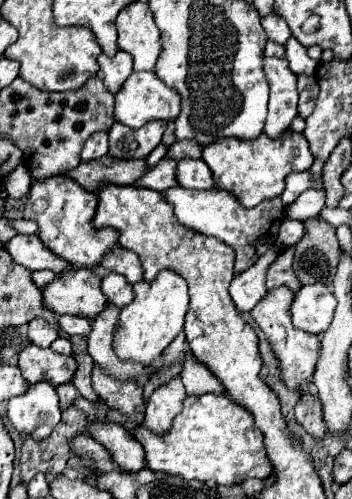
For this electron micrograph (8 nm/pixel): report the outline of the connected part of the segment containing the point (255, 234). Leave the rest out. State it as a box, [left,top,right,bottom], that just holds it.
[164,186,284,274]

